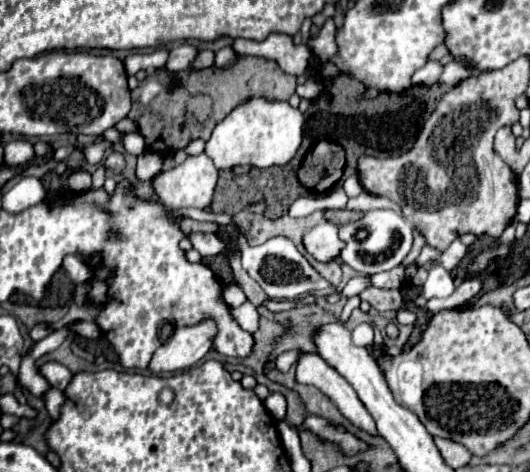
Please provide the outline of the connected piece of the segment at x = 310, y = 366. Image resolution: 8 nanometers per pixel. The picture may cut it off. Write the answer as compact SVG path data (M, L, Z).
M300 352L296 372L300 384L312 384L320 388L348 422L368 434L376 434L376 424L372 422L368 410L364 410L364 404L358 400L354 388L326 360L312 352Z

